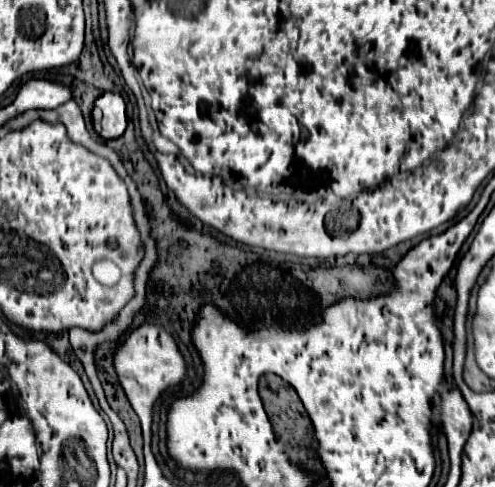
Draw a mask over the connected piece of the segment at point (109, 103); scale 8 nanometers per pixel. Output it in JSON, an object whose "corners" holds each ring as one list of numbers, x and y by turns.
{"corners":[[103,93,93,103,93,129,105,141,117,139,127,127,127,113,121,95]]}

